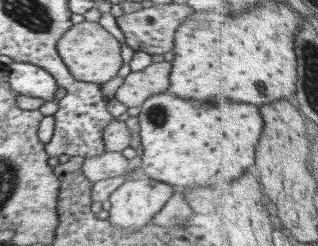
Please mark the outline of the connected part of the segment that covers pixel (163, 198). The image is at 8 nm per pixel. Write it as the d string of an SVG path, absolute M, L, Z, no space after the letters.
M130 178L110 195L112 207L107 220L122 230L142 230L172 197L172 189L172 185L152 178Z

